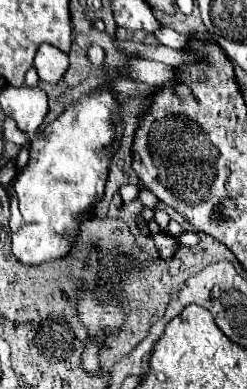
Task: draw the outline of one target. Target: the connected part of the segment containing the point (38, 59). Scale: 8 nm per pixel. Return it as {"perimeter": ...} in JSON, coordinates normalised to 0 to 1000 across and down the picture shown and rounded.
{"perimeter":[[[170,116],[138,147],[138,177],[146,177],[162,208],[235,213],[275,172],[267,157],[275,157],[275,147],[259,136],[235,136],[211,116]]]}

